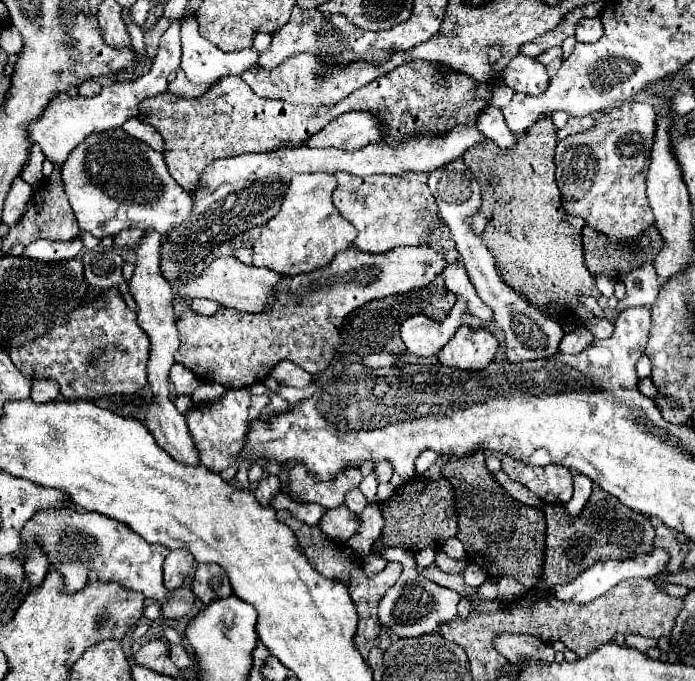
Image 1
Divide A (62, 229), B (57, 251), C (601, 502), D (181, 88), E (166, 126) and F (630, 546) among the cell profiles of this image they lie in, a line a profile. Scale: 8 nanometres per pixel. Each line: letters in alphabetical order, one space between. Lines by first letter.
A
B
C F
D
E

